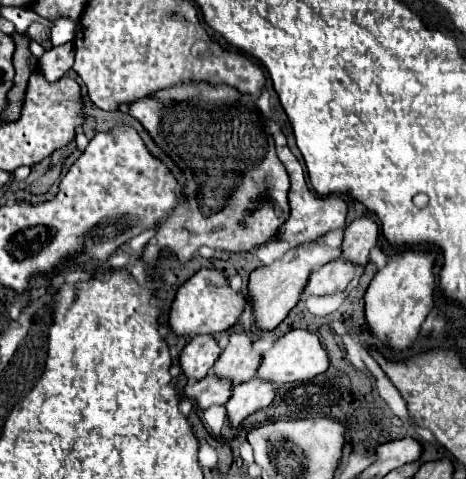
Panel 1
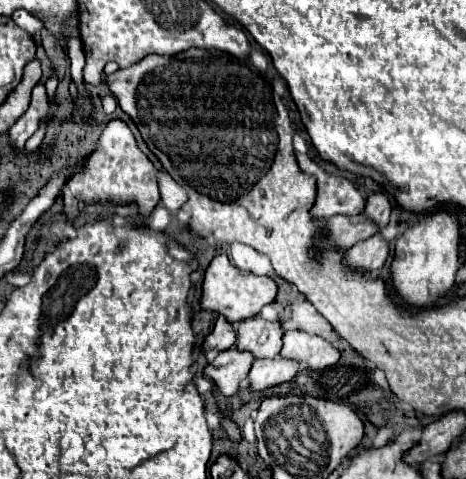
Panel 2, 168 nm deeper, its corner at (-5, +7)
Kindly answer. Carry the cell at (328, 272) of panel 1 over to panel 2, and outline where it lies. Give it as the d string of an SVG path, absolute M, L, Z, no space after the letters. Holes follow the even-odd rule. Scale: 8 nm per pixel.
M376 233L370 239L350 247L344 255L346 255L346 263L354 265L354 269L376 273L390 255L390 243L380 233Z

